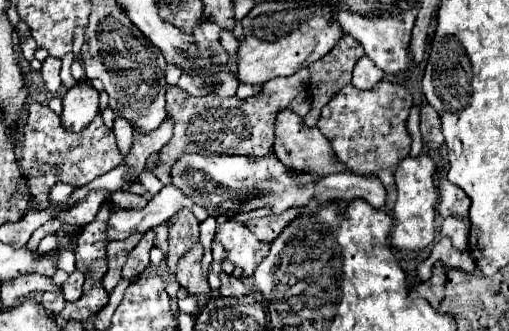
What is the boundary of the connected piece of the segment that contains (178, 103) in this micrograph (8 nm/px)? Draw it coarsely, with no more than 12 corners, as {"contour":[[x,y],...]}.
{"contour":[[309,70],[239,100],[167,90],[171,142],[153,174],[171,184],[185,152],[261,158]]}

